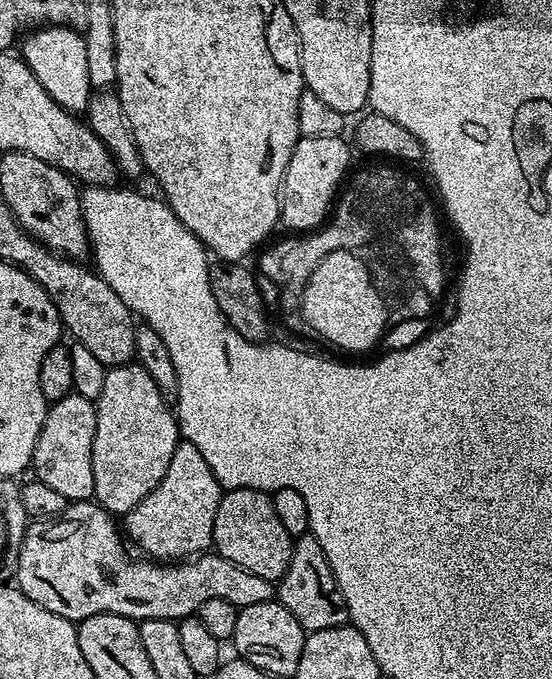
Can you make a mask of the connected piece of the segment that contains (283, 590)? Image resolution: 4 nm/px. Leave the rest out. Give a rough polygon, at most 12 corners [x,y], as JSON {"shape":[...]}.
{"shape":[[295,537],[278,599],[305,633],[349,623],[326,554]]}

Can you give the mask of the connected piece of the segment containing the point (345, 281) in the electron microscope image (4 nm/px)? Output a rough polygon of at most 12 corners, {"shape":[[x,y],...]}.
{"shape":[[355,251],[328,253],[299,309],[317,337],[374,347],[390,320]]}

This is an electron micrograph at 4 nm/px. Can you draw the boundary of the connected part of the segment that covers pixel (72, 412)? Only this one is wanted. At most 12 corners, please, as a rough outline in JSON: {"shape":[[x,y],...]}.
{"shape":[[52,402],[32,455],[35,479],[70,502],[94,497],[96,406]]}

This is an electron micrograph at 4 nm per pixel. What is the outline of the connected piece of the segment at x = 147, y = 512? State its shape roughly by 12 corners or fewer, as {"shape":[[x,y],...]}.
{"shape":[[181,439],[162,482],[123,517],[145,557],[213,547],[218,478]]}

